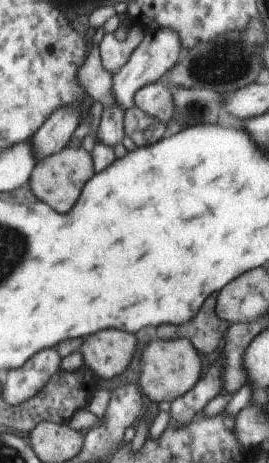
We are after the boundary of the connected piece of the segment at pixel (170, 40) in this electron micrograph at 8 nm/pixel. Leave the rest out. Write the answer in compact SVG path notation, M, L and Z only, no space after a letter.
M161 28L145 33L142 42L132 51L128 62L113 76L113 93L116 103L125 110L134 107L136 92L146 85L157 83L168 69L179 61L182 49L183 44L179 34L171 28Z

